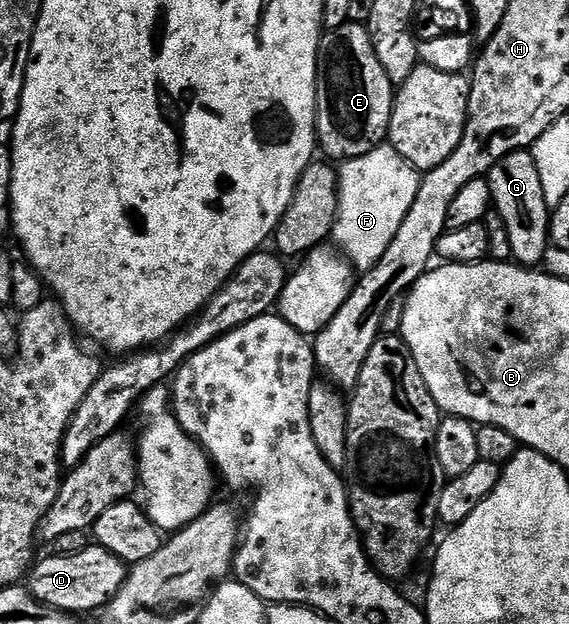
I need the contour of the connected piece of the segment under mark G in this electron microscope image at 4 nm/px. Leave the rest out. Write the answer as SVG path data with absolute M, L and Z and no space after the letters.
M530 151L511 152L505 158L498 160L489 173L491 185L491 203L498 212L501 222L505 222L505 230L509 230L509 250L511 260L520 266L542 265L551 238L551 213L549 201L545 198L545 190L541 190L541 174L537 174L537 162Z

